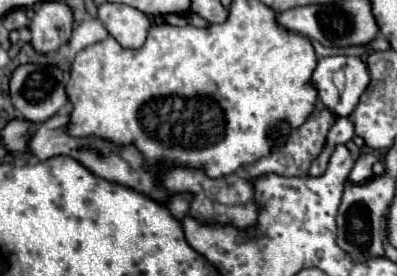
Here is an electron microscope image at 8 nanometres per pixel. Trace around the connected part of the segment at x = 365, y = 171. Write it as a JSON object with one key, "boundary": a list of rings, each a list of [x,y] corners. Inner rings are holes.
{"boundary":[[[362,153],[356,163],[354,163],[354,169],[350,173],[350,181],[354,183],[360,183],[360,181],[366,181],[372,177],[372,165],[374,165],[376,157],[372,153]]]}

